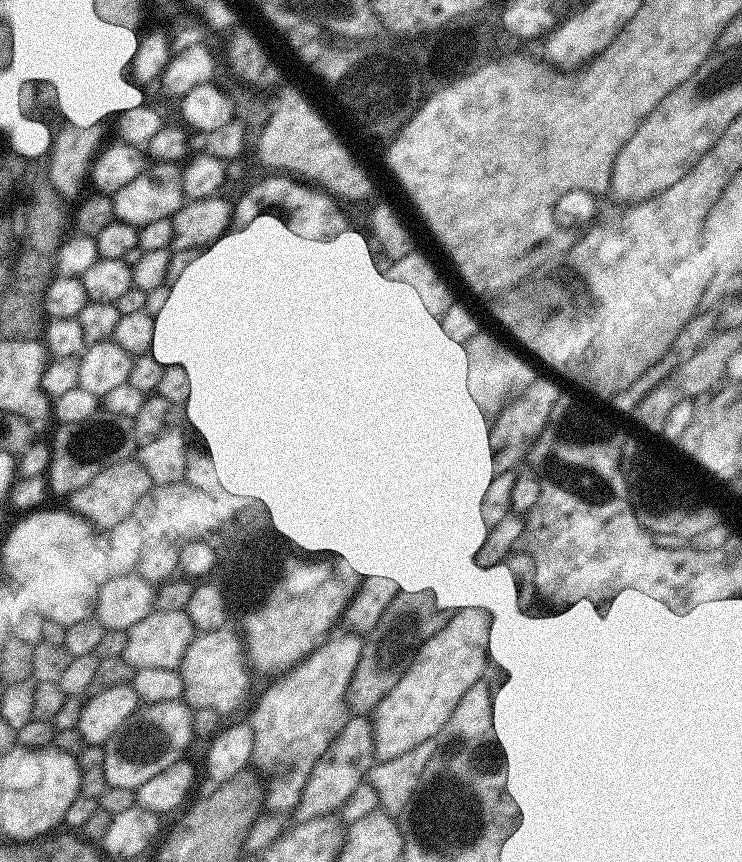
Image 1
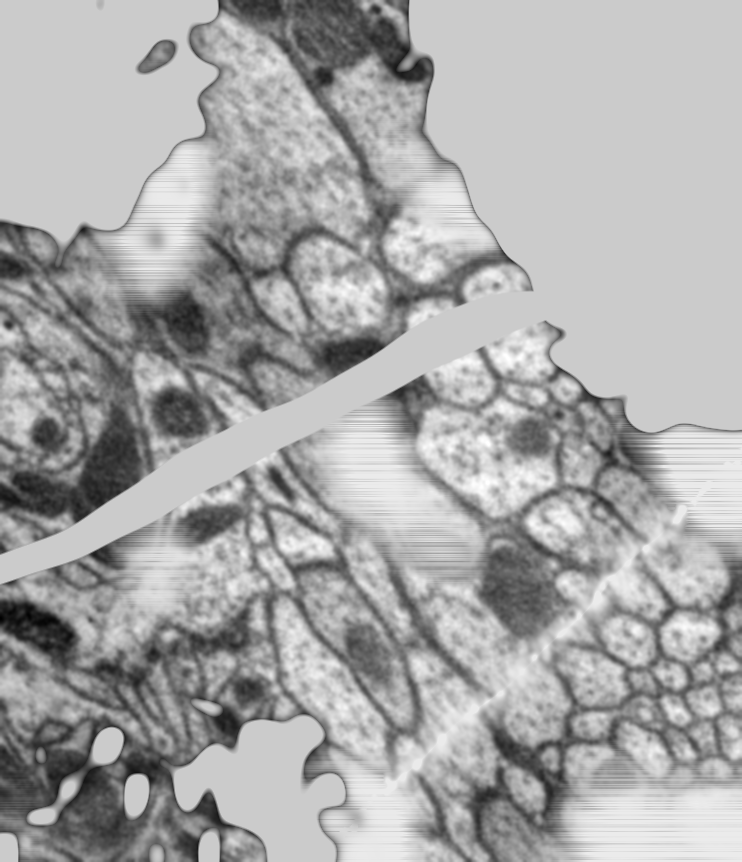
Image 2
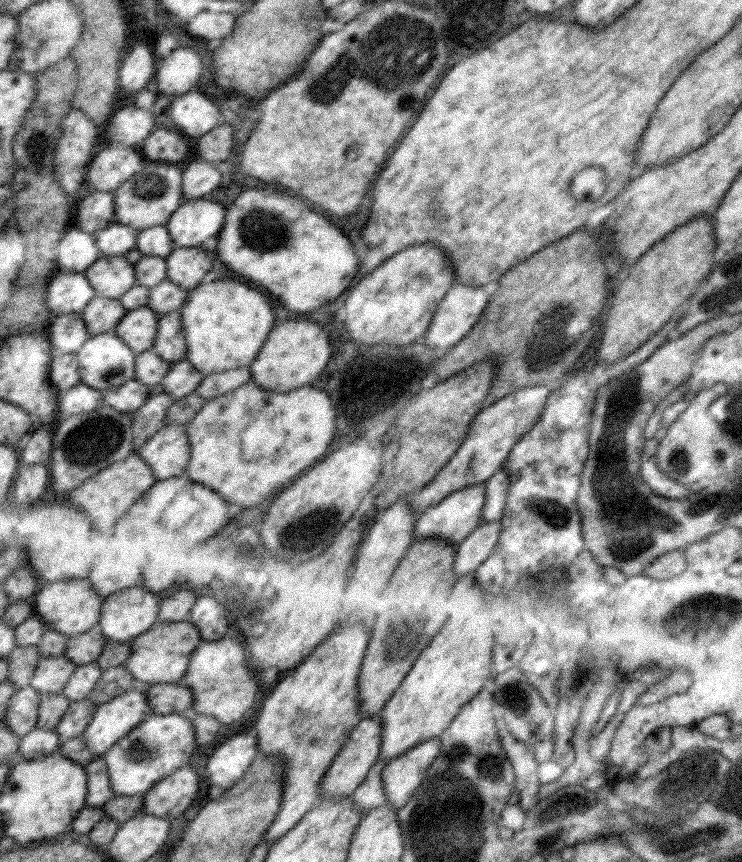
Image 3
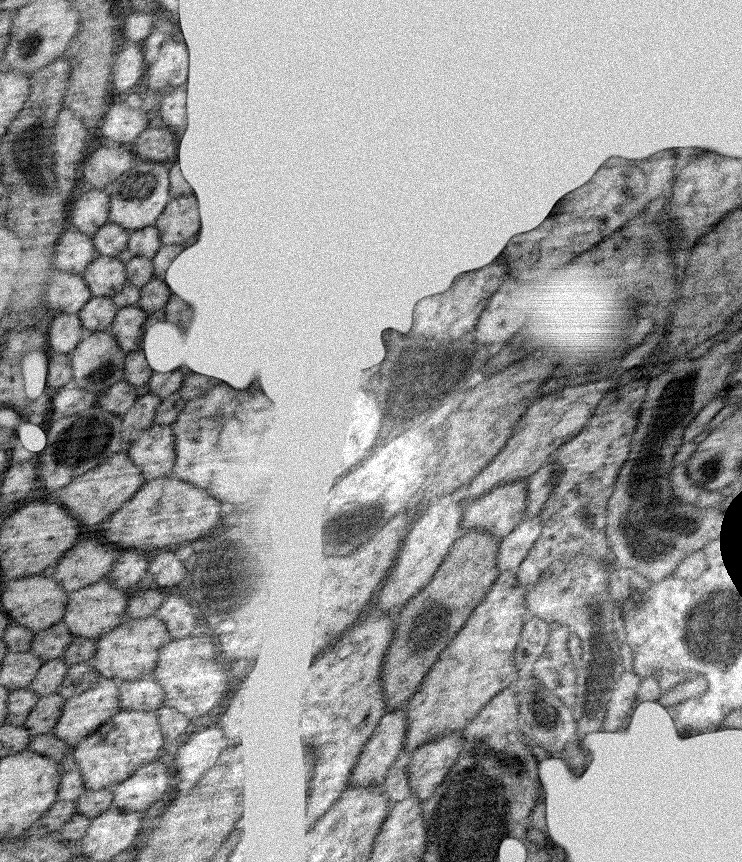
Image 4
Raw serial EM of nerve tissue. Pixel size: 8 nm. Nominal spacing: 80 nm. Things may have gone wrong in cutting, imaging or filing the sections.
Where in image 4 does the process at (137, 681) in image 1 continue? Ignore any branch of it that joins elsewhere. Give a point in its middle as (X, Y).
(143, 695)

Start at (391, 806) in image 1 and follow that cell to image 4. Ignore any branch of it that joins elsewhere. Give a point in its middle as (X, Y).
(431, 764)

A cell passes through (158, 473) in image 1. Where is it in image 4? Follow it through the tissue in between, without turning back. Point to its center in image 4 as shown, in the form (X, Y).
(155, 453)

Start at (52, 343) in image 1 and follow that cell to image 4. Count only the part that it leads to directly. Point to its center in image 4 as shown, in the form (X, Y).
(65, 332)

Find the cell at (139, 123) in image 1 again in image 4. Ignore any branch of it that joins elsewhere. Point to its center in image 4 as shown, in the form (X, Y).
(124, 125)

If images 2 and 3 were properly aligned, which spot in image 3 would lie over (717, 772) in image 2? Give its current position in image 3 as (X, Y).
(35, 746)

